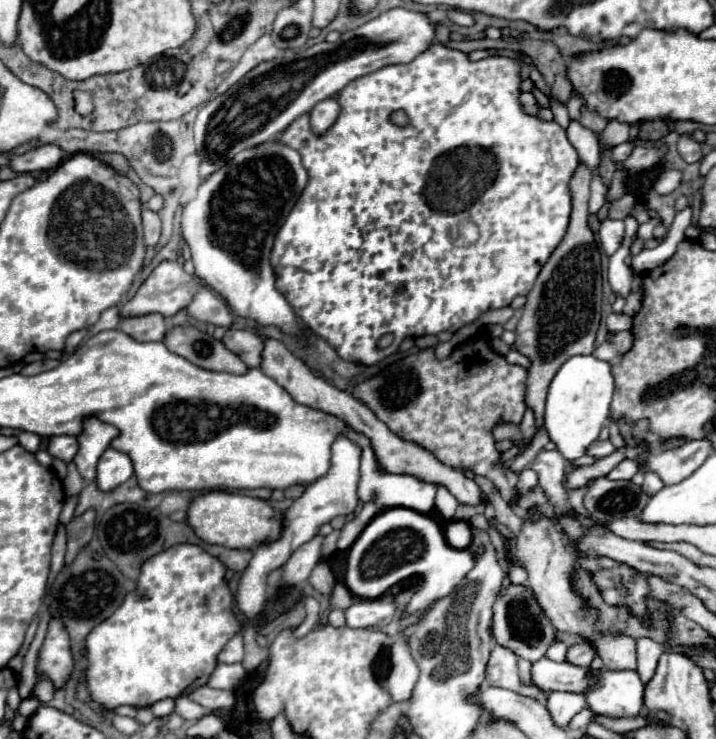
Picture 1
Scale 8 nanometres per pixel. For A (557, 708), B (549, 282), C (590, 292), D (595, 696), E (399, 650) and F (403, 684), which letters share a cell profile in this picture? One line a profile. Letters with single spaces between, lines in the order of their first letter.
A
B C
D
E F

